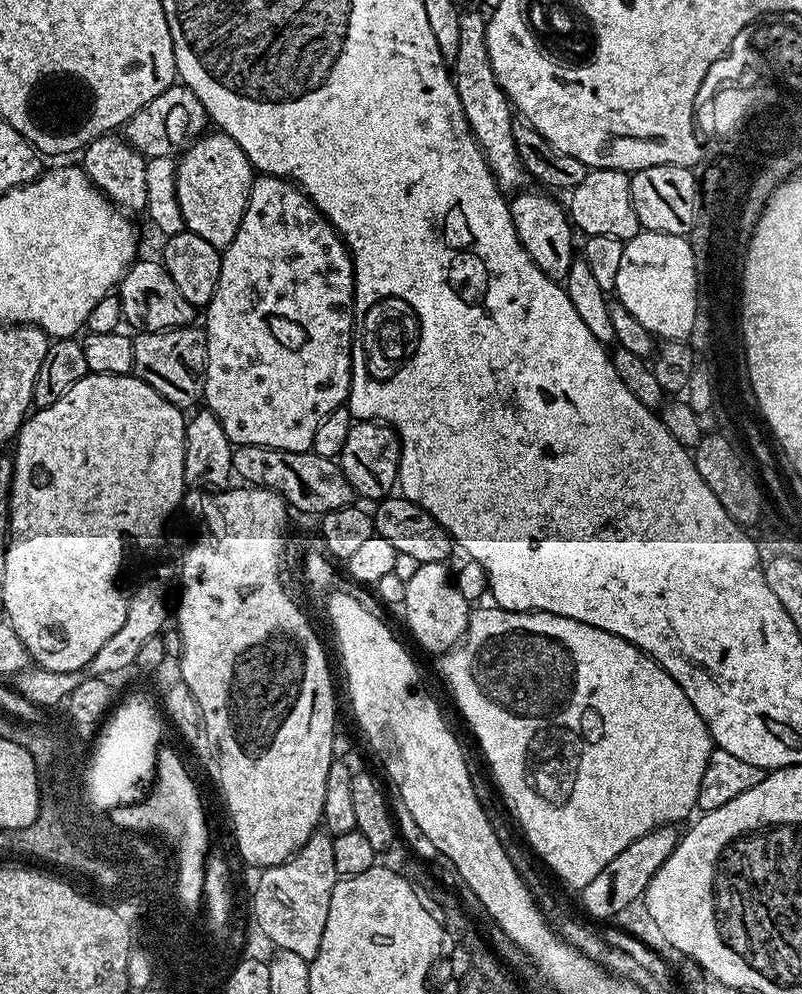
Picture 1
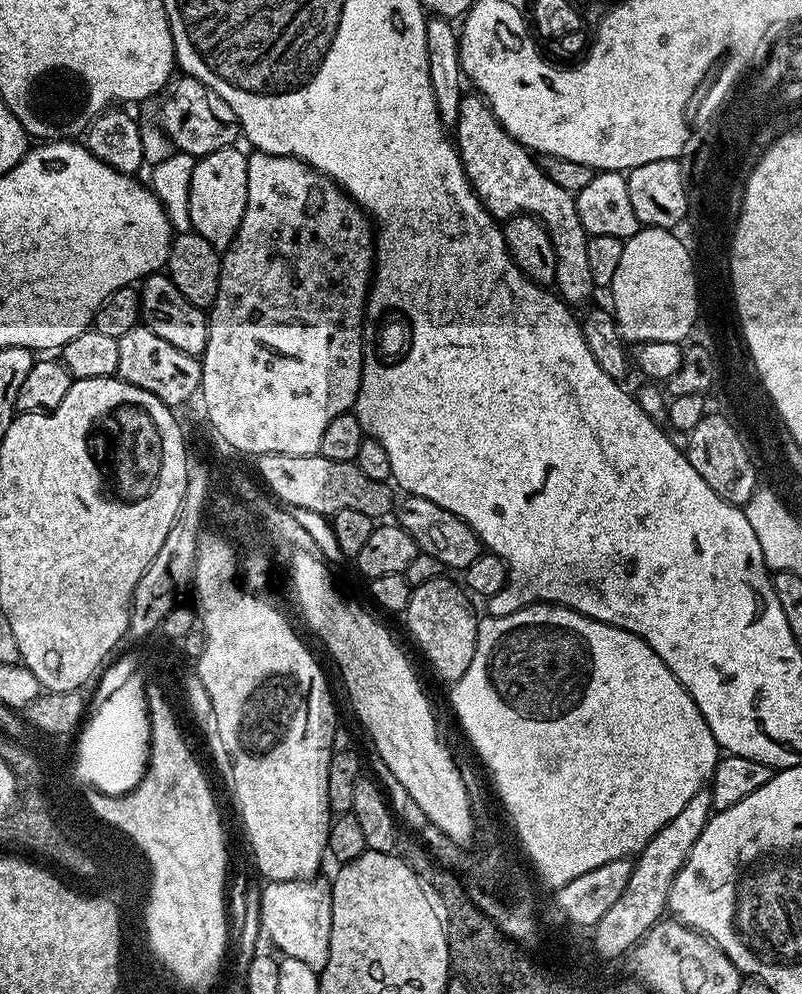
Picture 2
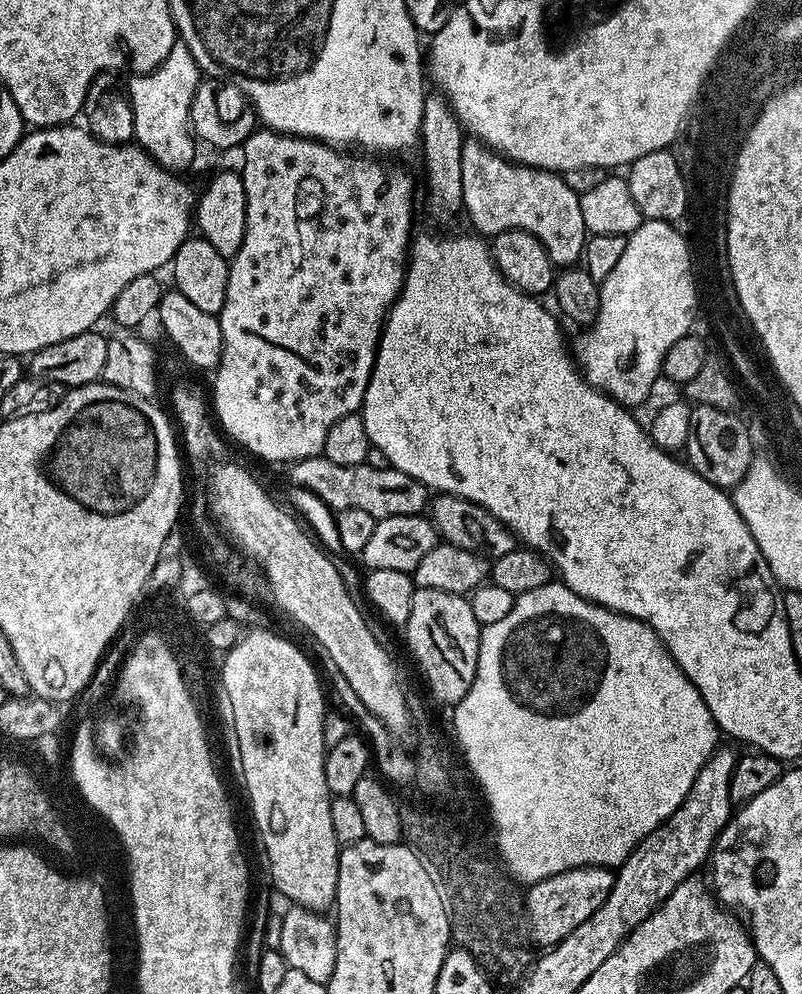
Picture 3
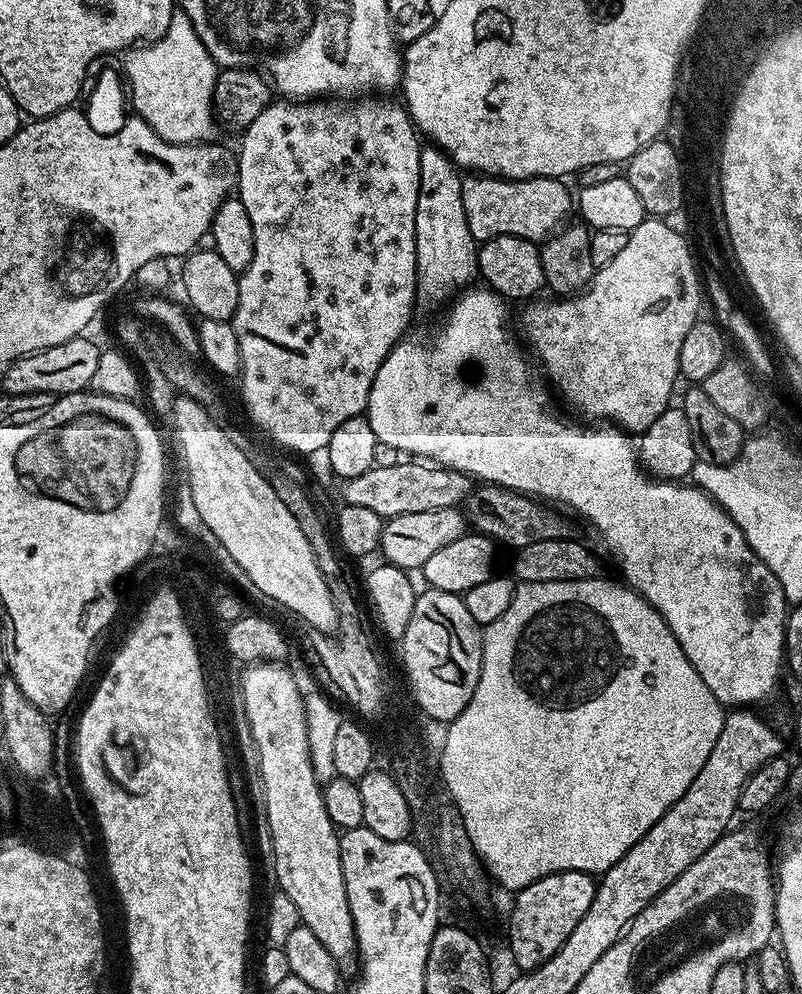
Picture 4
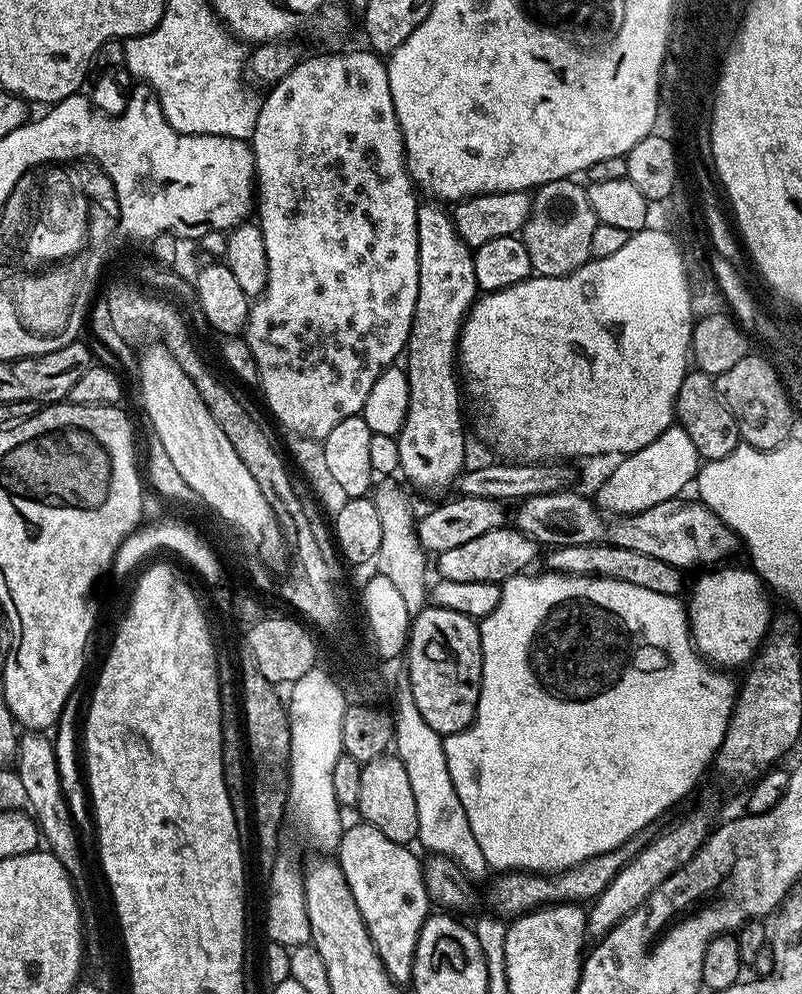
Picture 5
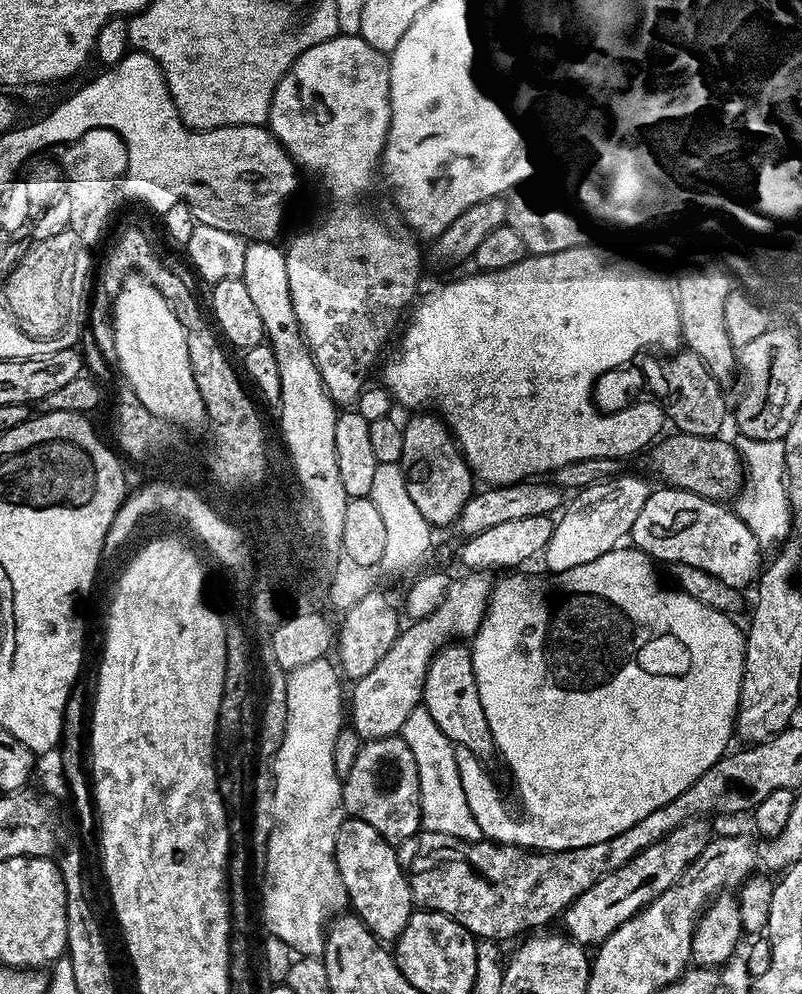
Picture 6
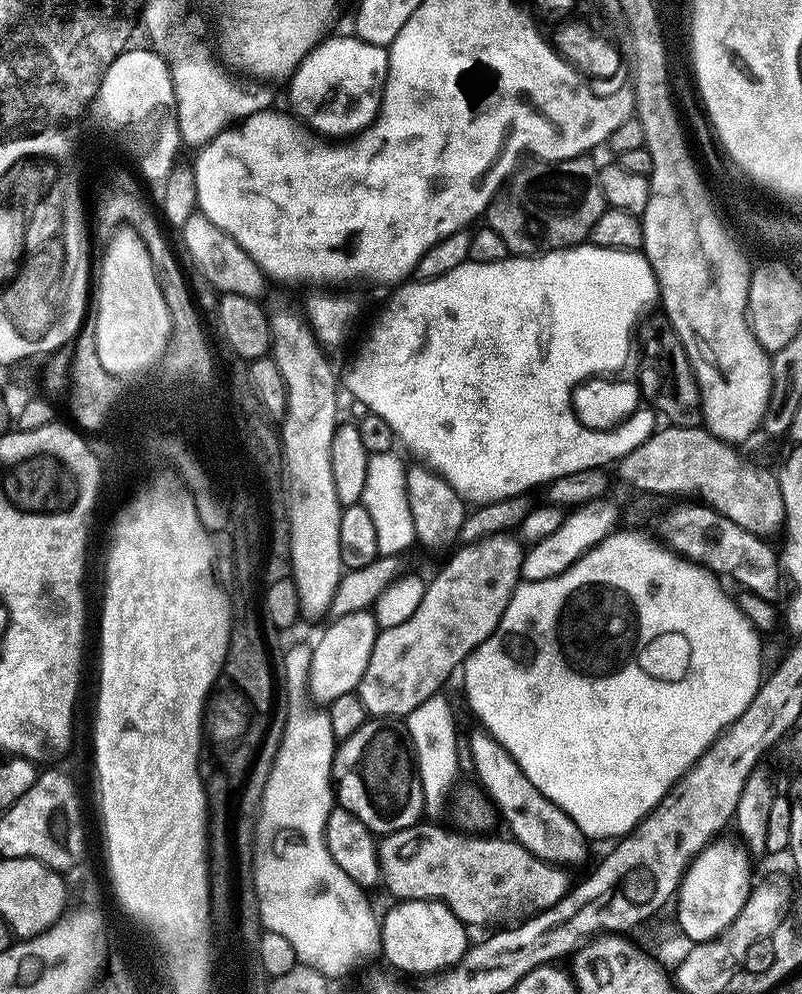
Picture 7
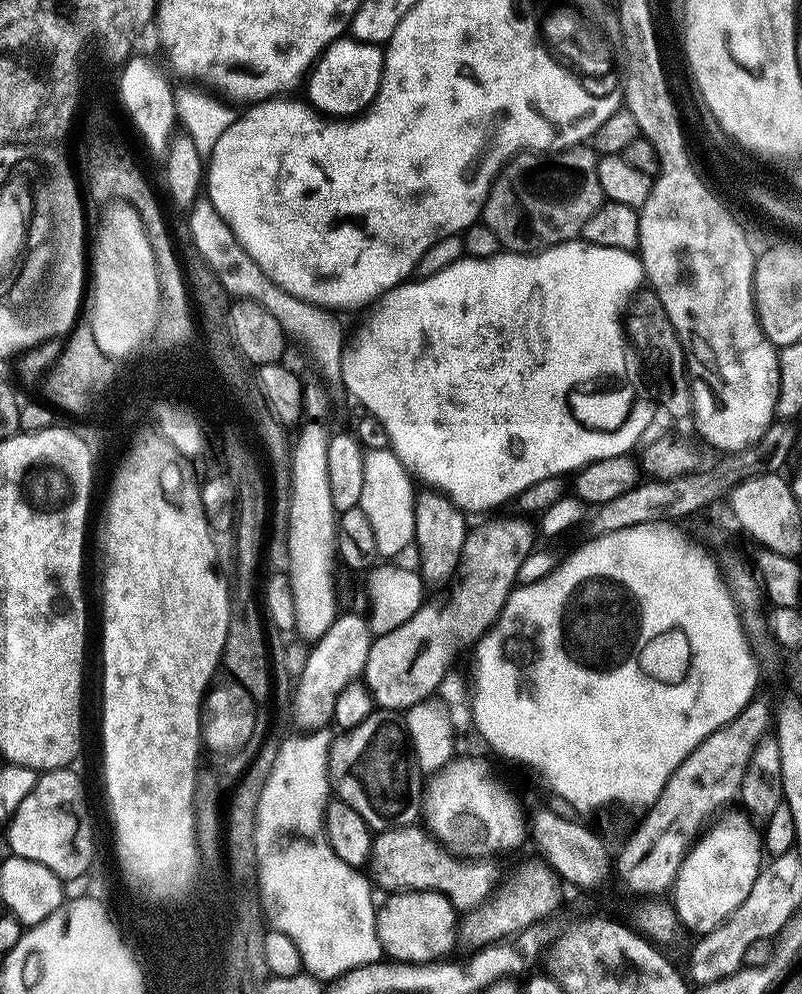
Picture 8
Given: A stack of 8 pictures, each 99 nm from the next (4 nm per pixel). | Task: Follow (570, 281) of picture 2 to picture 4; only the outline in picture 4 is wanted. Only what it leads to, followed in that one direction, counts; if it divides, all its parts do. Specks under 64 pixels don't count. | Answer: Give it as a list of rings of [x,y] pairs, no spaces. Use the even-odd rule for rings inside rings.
[[[465,175],[462,179],[462,207],[466,210],[466,226],[470,226],[470,234],[477,242],[502,234],[543,242],[569,219],[567,216],[571,212],[573,215],[574,196],[568,193],[564,183],[555,176],[506,180],[502,176]]]

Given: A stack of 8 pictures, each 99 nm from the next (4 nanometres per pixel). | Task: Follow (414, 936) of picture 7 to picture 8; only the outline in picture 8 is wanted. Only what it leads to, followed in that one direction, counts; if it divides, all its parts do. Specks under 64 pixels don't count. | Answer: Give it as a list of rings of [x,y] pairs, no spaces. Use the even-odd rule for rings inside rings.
[[[393,891],[376,910],[380,947],[393,961],[427,964],[447,957],[458,930],[458,912],[441,892]]]

